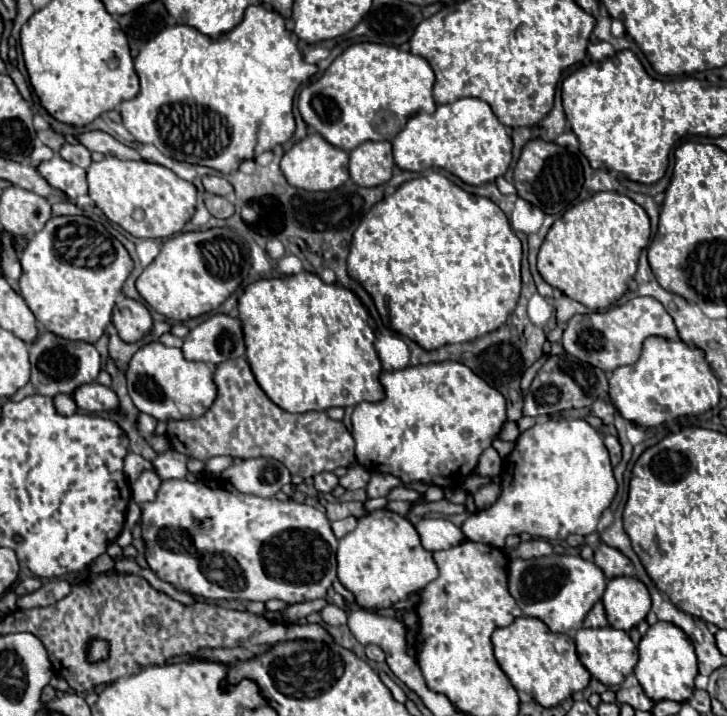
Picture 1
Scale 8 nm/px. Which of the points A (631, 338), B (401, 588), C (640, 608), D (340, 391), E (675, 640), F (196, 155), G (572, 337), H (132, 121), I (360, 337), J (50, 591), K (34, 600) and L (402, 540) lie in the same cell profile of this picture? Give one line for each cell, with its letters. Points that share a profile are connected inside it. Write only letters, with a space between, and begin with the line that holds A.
A G
B L
C
D I
E
F H
J K

